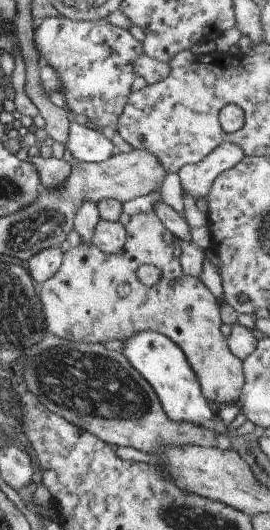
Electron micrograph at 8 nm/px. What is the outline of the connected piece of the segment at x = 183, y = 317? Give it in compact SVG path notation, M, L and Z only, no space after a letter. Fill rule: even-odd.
M152 212L148 213L137 213L132 214L129 217L129 221L124 226L126 236L125 242L123 242L123 248L121 248L120 252L117 252L115 255L104 255L101 251L99 251L90 241L89 244L80 244L75 247L69 248L65 253L62 254L61 266L57 269L57 272L49 278L49 280L45 280L43 284L40 284L37 287L37 298L39 298L39 302L41 302L41 312L43 312L43 322L45 322L45 328L47 328L47 332L50 332L53 336L55 336L55 340L57 338L63 338L63 340L67 341L77 341L84 343L102 343L107 342L107 340L127 340L133 332L139 332L141 330L156 332L166 336L169 340L172 340L183 352L183 356L185 356L185 360L187 360L187 364L193 369L193 374L197 377L197 382L199 383L201 389L201 396L205 397L205 400L209 402L218 402L223 403L225 405L236 404L239 398L239 392L241 392L241 388L243 388L244 376L242 374L242 361L239 360L234 354L231 354L229 348L227 348L227 344L223 335L219 330L219 326L221 326L220 320L220 312L219 306L213 295L199 282L198 278L195 276L185 276L182 272L182 268L180 266L179 259L173 256L173 248L174 244L174 236L161 224L161 221L153 214ZM141 265L153 265L157 268L159 272L159 280L152 285L144 285L141 283L135 275L135 269Z

